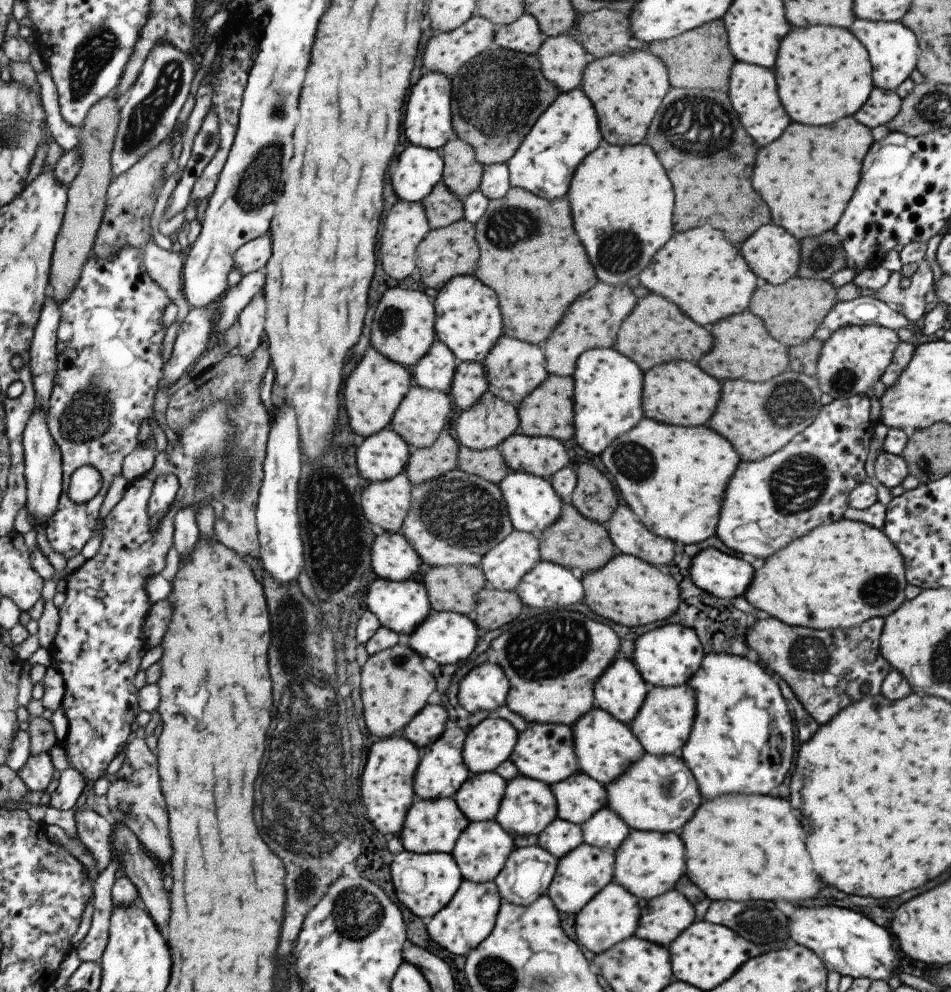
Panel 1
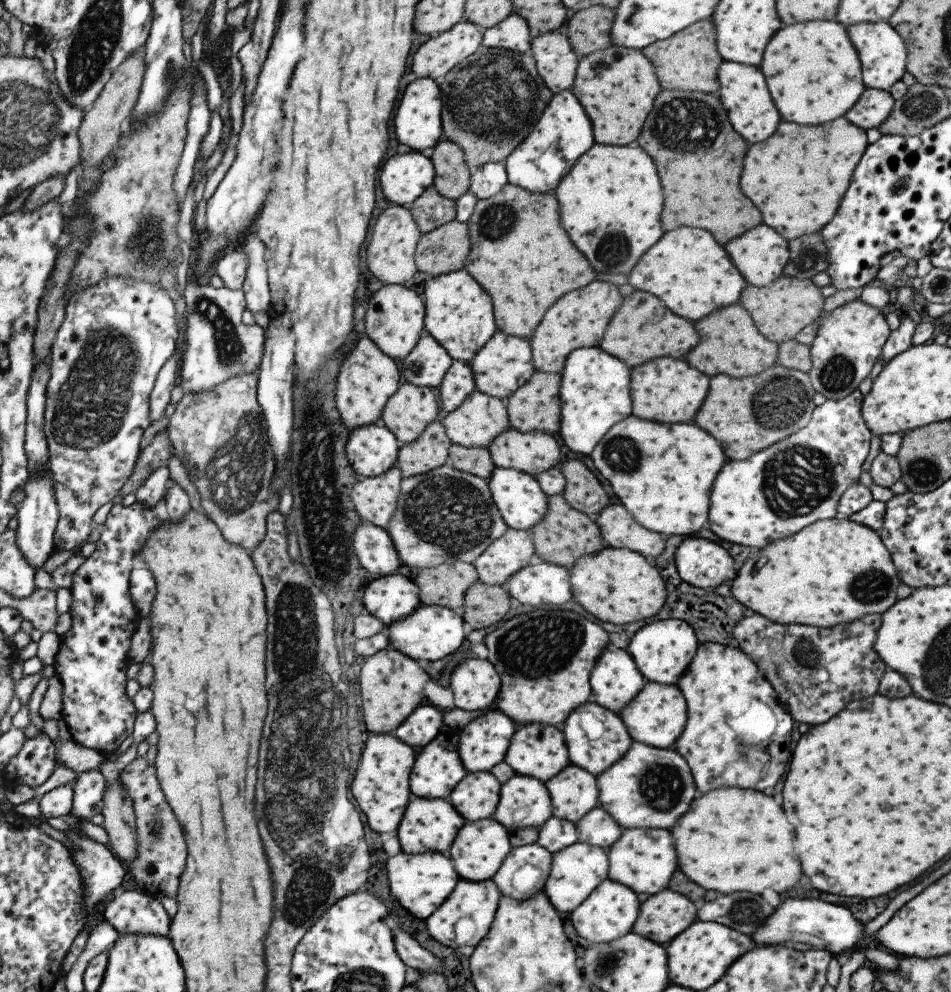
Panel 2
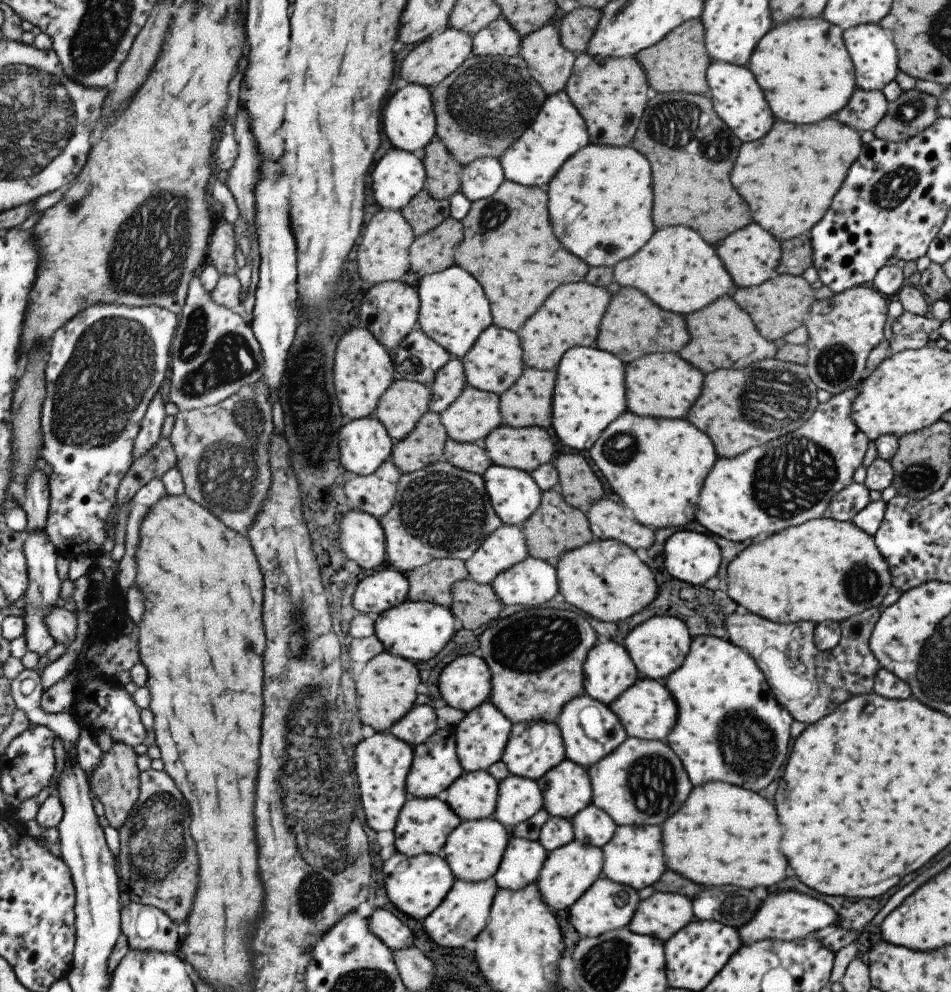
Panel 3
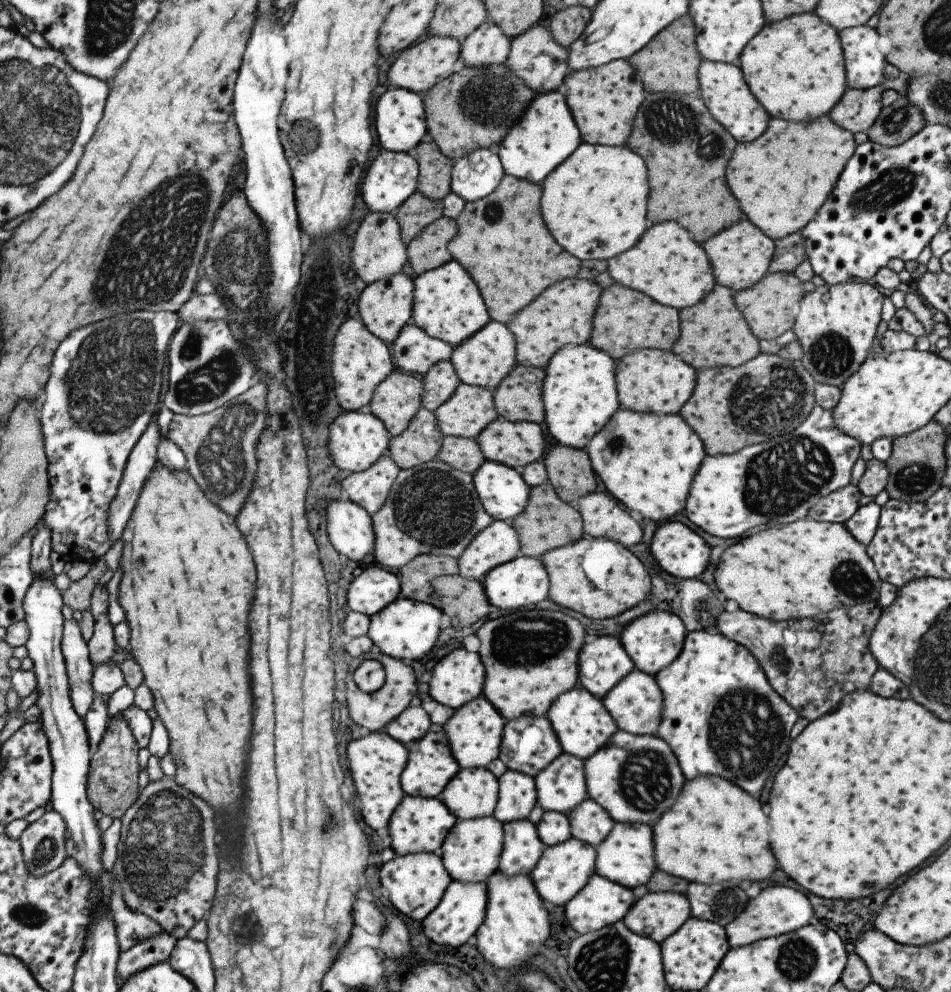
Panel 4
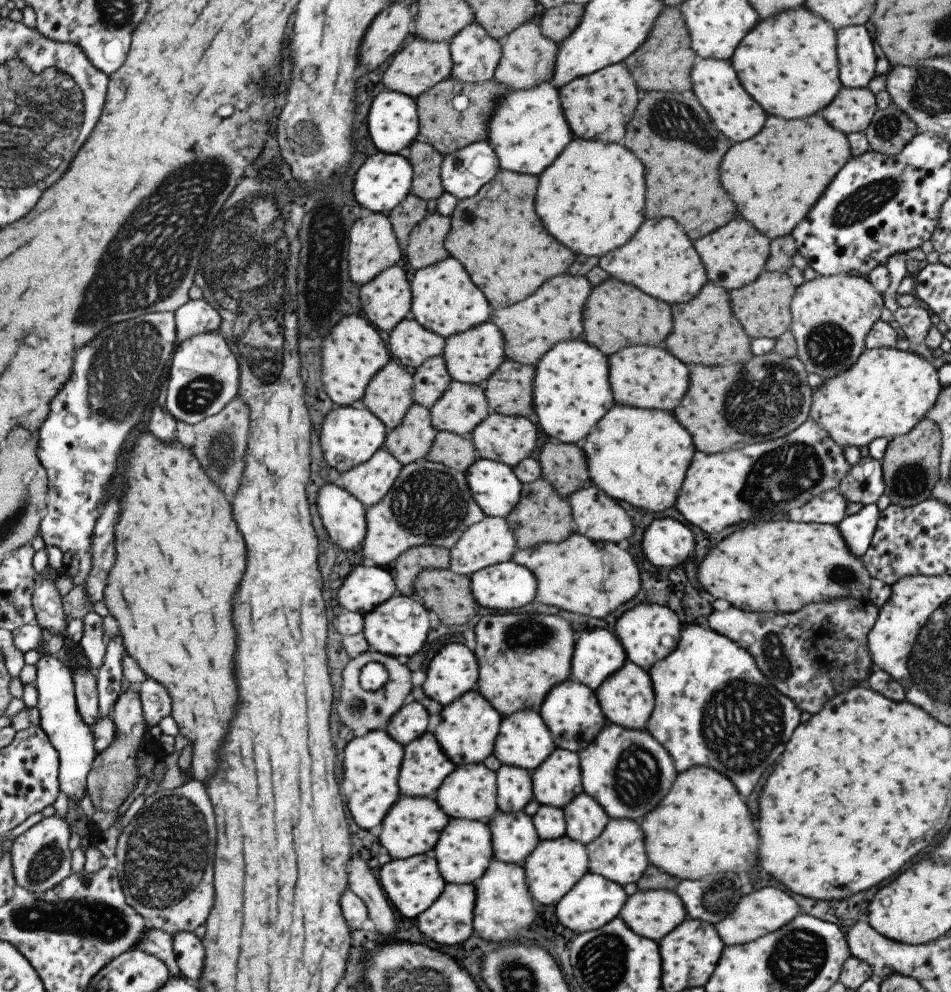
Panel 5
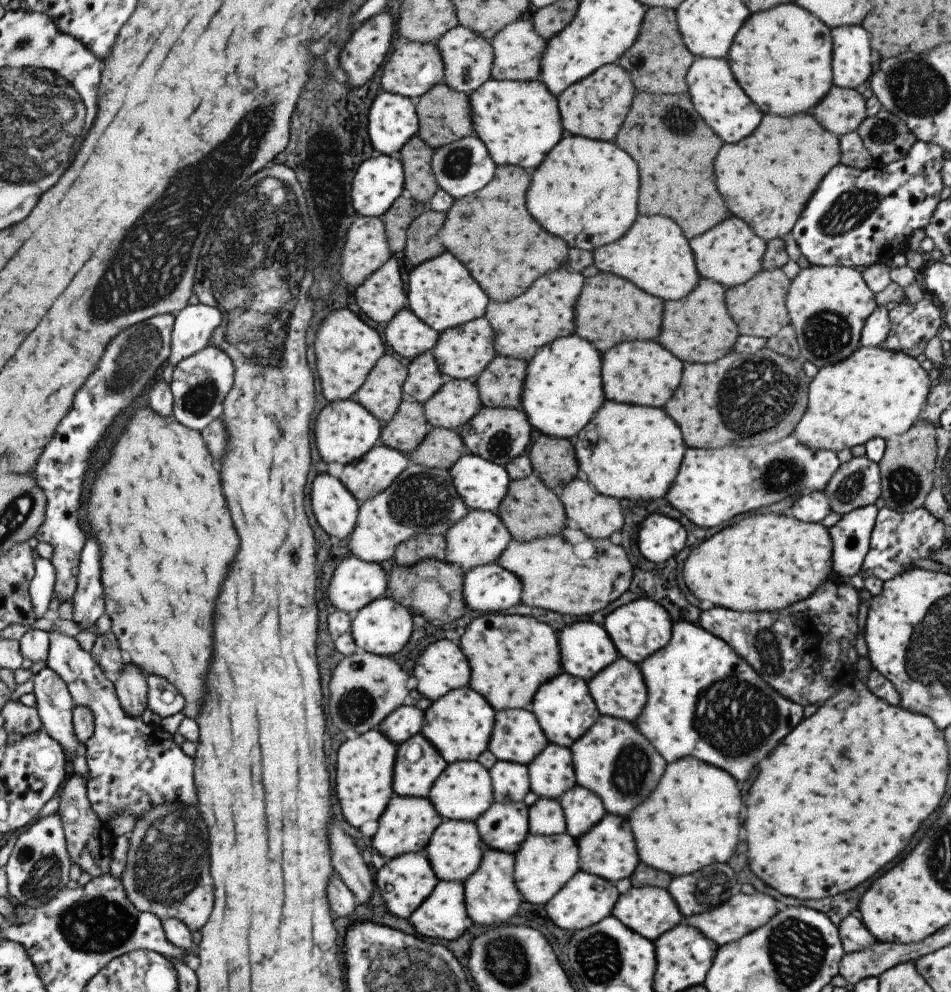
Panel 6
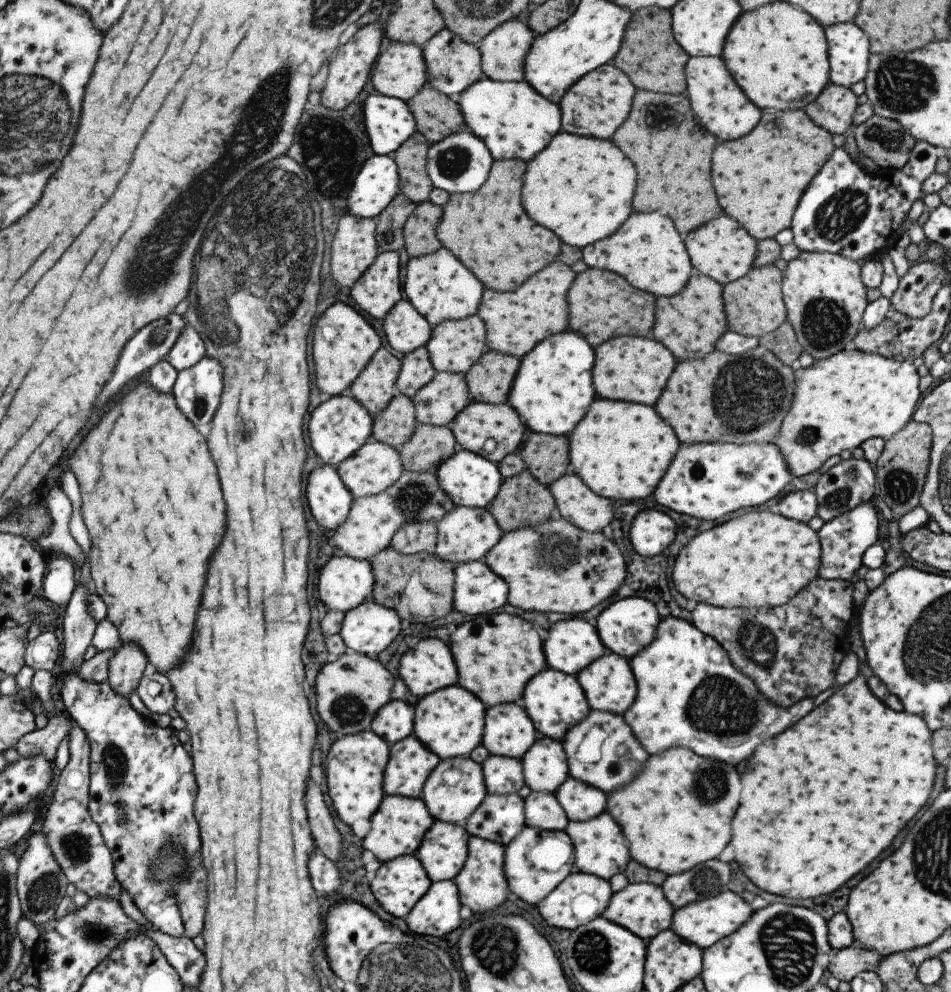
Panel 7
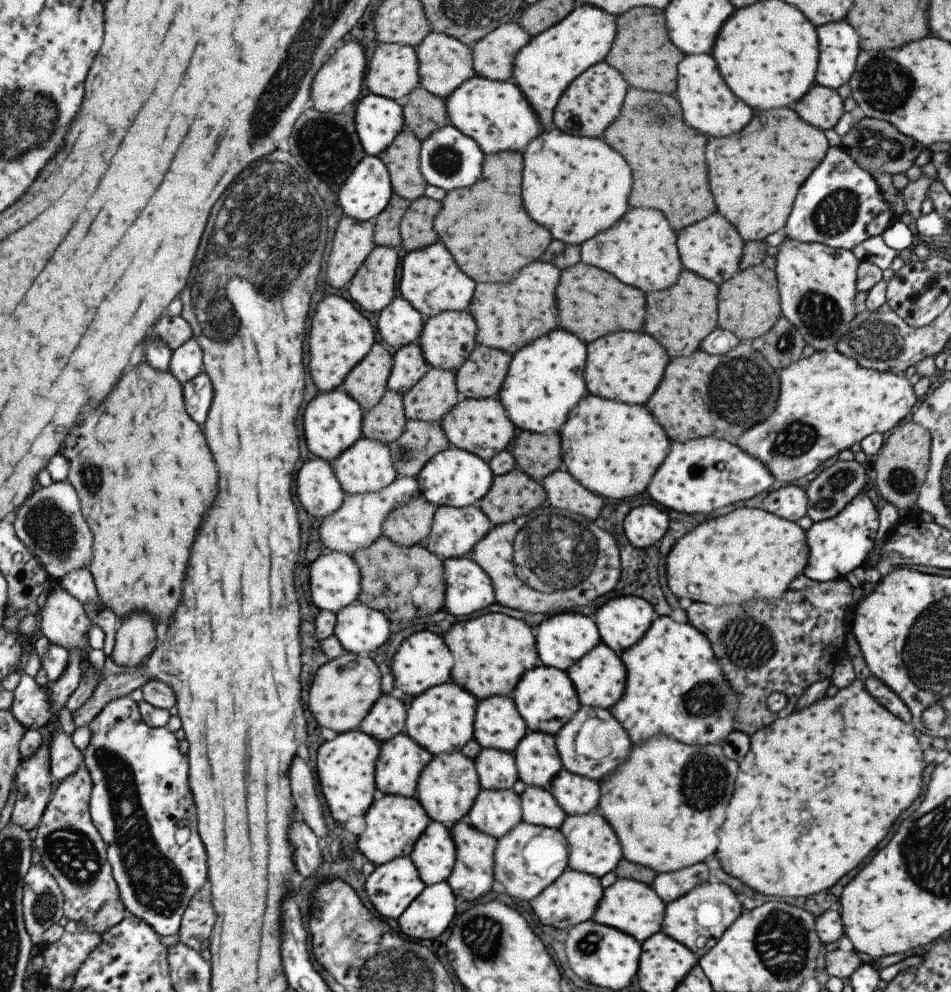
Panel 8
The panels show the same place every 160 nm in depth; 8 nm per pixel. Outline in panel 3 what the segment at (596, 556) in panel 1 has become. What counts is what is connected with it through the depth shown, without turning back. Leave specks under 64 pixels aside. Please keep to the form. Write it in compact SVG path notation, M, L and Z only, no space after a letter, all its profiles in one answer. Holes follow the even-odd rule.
M556 488L542 491L539 506L525 519L521 526L527 555L534 559L558 558L565 551L583 546L593 540L592 532L584 512L568 505Z

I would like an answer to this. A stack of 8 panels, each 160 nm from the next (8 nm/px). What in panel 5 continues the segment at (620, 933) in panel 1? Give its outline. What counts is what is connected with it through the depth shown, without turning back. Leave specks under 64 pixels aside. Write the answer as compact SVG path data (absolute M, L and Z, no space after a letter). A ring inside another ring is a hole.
M587 872L584 876L581 876L581 880L571 888L570 892L567 892L553 906L555 908L555 918L573 933L593 931L618 917L627 897L619 884L606 880L603 876Z

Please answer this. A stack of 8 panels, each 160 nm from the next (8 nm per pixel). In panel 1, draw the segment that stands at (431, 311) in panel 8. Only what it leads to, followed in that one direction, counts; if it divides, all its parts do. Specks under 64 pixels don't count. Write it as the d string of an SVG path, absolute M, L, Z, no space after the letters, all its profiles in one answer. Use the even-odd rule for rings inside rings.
M461 275L429 294L434 308L436 339L451 351L457 362L481 363L503 330L498 298L491 287L473 275Z

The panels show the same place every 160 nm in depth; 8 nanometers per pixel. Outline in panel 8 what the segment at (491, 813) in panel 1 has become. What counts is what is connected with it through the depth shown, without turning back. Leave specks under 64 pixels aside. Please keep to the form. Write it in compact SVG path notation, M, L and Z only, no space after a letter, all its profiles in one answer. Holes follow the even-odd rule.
M459 751L433 756L425 764L425 768L417 780L415 798L425 810L430 821L439 822L450 828L459 820L465 819L479 789L479 778L474 763Z

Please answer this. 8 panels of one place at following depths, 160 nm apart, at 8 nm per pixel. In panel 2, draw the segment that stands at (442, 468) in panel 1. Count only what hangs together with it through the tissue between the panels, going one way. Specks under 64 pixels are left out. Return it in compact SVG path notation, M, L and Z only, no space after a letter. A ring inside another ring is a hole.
M435 419L412 443L400 445L395 466L402 478L425 474L448 463L447 451L450 446L443 425Z

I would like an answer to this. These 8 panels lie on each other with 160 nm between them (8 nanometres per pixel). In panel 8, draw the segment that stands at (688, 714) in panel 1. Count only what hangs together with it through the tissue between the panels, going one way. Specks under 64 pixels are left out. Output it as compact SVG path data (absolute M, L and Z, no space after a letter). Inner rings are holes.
M602 643L587 652L585 656L581 656L581 660L571 664L571 667L567 668L566 674L571 680L573 688L575 688L580 705L601 709L609 709L611 706L616 705L619 698L623 695L627 678L623 662Z

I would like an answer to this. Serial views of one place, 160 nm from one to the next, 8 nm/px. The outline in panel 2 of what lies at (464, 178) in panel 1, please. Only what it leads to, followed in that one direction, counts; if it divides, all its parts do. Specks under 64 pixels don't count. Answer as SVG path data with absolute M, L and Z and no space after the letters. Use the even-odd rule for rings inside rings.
M446 139L433 148L429 158L435 171L432 185L442 197L455 201L468 192L471 169L465 164L458 144Z

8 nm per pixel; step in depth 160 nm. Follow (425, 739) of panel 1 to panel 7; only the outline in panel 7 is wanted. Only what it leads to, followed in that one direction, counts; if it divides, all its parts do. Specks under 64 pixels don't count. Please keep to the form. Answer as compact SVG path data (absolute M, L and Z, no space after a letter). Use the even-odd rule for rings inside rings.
M391 699L375 714L370 729L390 746L412 735L413 717L413 704Z

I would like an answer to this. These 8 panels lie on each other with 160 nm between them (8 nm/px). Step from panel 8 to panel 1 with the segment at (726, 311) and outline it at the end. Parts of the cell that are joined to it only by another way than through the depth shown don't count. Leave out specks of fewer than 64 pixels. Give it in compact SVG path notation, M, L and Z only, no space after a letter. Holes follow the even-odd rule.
M797 276L778 285L759 282L749 300L749 312L761 318L771 338L788 348L812 338L812 332L822 322L831 306L837 302L835 291L829 281Z

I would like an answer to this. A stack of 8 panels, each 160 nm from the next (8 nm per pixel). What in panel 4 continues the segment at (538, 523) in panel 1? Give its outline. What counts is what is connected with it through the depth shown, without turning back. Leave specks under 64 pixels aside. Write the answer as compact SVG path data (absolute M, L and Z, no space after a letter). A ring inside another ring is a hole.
M485 459L471 476L475 494L493 520L508 522L526 507L529 487L519 470Z

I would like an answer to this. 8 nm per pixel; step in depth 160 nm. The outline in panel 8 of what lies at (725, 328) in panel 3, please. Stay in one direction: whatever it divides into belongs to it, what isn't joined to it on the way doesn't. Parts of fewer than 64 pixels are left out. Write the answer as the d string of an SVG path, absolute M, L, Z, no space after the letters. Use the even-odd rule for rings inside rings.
M684 269L671 288L646 293L646 316L643 330L665 348L670 359L690 356L701 340L717 328L719 286Z

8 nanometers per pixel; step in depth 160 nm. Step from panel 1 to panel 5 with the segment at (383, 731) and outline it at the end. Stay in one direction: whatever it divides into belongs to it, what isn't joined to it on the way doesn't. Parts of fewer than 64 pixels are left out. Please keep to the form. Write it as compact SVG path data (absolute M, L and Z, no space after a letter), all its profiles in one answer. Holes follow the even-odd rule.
M374 650L361 652L356 658L350 659L341 672L341 690L339 690L339 700L335 704L335 712L339 716L340 723L352 731L357 728L365 728L367 731L384 729L391 716L394 716L395 712L398 712L399 708L402 708L410 699L410 692L413 688L410 675L411 672L401 659L392 658ZM367 662L377 662L387 670L387 682L375 693L362 692L358 687L359 670Z

